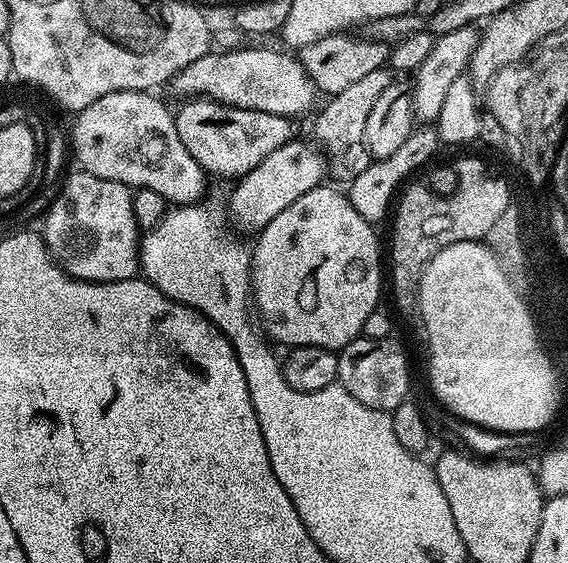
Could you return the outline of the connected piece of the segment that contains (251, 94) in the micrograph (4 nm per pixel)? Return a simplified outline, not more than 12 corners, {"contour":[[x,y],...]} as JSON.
{"contour":[[290,51],[206,52],[179,98],[298,118],[315,84]]}

